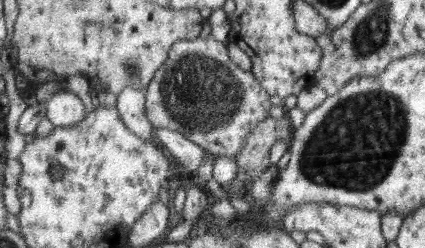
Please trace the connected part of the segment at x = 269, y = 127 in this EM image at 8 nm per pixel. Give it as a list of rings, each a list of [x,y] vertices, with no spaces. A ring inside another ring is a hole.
[[[287,114],[281,119],[269,116],[260,122],[247,138],[245,149],[235,156],[240,169],[234,182],[254,180],[261,176],[270,167],[269,154],[273,144],[278,140],[289,146],[293,137],[294,128]]]

